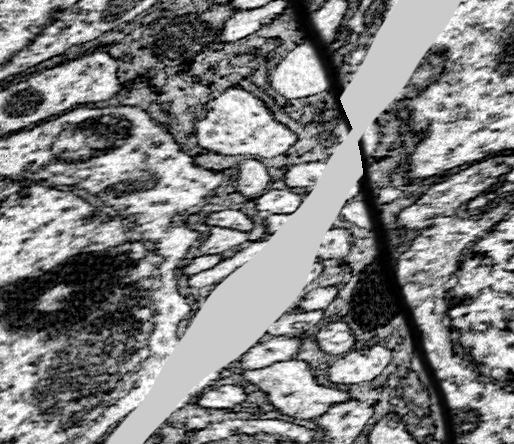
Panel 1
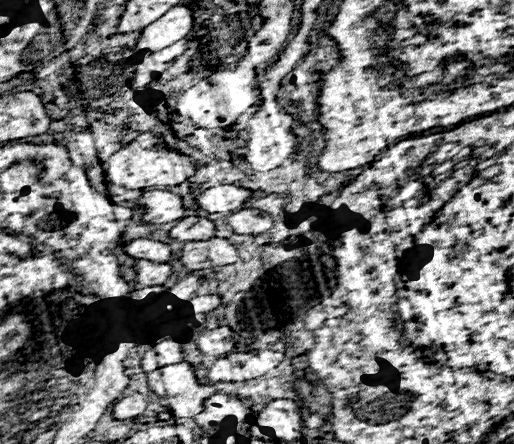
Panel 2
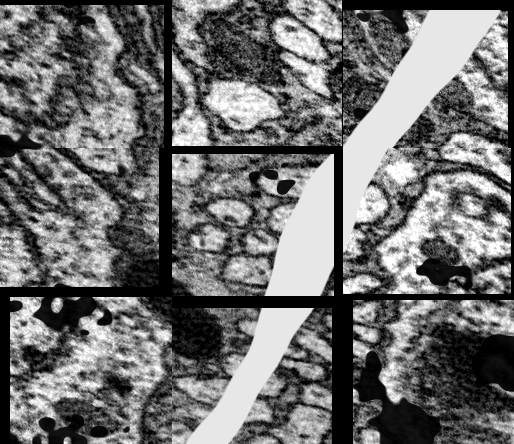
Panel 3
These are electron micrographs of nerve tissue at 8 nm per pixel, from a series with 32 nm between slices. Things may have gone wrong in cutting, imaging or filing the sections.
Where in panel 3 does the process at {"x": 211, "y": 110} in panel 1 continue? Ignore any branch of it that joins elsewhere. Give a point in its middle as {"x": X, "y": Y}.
{"x": 368, "y": 203}

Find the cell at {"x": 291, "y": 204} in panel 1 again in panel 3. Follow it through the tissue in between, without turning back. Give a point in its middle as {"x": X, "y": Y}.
{"x": 261, "y": 243}

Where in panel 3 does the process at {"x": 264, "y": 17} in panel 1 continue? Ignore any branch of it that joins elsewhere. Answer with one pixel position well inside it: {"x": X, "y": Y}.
{"x": 312, "y": 75}

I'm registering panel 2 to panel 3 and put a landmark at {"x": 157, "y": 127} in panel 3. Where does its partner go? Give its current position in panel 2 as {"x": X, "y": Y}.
{"x": 292, "y": 116}

